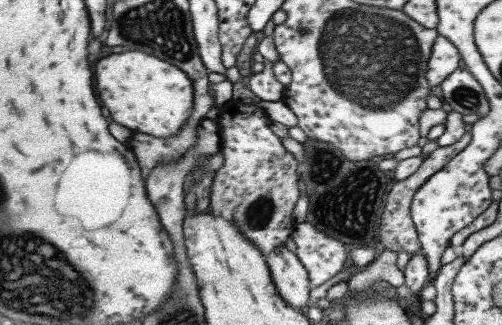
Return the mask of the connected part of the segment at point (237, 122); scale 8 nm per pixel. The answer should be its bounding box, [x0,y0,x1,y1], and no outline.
[209,104,302,255]

